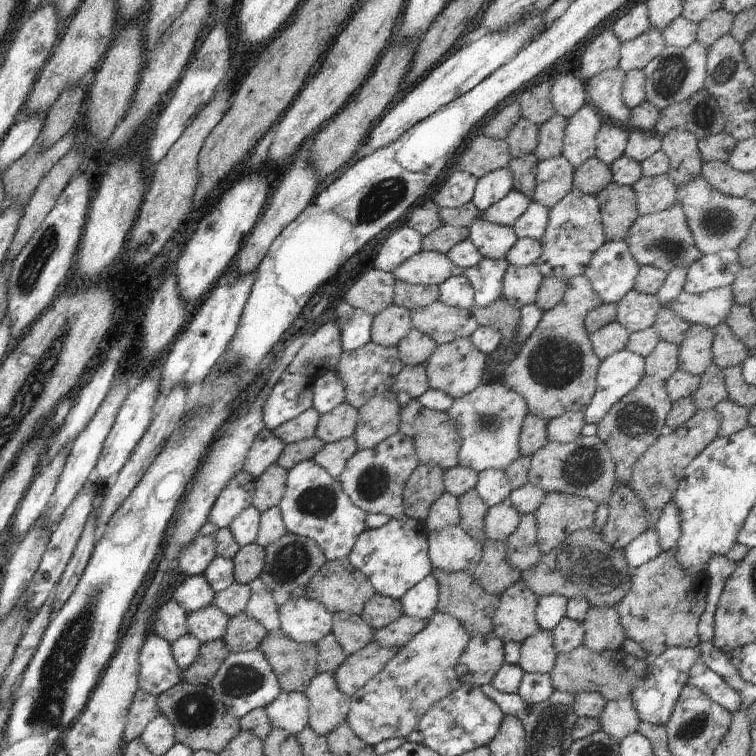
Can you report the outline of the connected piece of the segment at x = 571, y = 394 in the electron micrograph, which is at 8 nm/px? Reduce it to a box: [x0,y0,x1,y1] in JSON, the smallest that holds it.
[501,276,603,420]

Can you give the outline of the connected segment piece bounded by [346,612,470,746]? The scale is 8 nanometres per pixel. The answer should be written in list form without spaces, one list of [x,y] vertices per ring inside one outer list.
[[[436,612],[429,619],[426,628],[421,630],[400,647],[400,652],[392,657],[374,678],[371,678],[362,688],[350,697],[347,724],[352,732],[359,736],[366,744],[376,745],[386,739],[406,738],[418,726],[420,719],[438,700],[452,694],[461,687],[454,665],[469,641],[469,634],[464,625],[449,614]]]

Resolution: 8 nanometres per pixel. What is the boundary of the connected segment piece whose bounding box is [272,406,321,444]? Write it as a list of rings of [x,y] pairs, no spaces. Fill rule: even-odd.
[[[312,406],[296,418],[285,422],[272,430],[272,434],[284,444],[294,444],[315,436],[320,420],[320,413]]]

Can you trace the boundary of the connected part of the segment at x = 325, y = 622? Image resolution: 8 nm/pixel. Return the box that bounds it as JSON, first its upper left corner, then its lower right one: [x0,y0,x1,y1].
[279,596,333,644]

